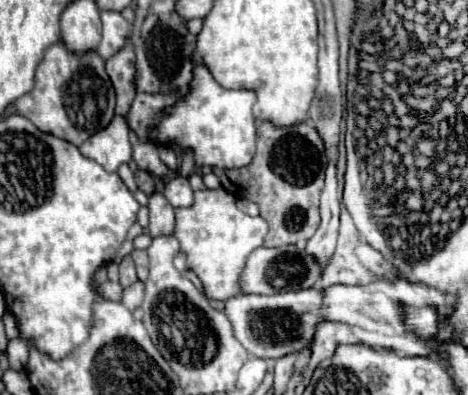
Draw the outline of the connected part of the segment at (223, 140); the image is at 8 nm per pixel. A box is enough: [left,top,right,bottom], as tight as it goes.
[153,63,255,167]

